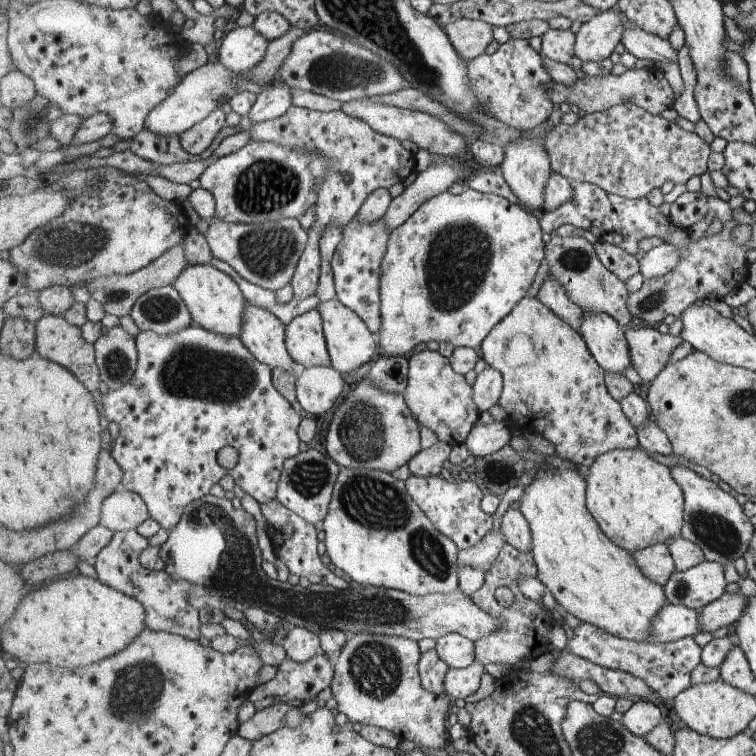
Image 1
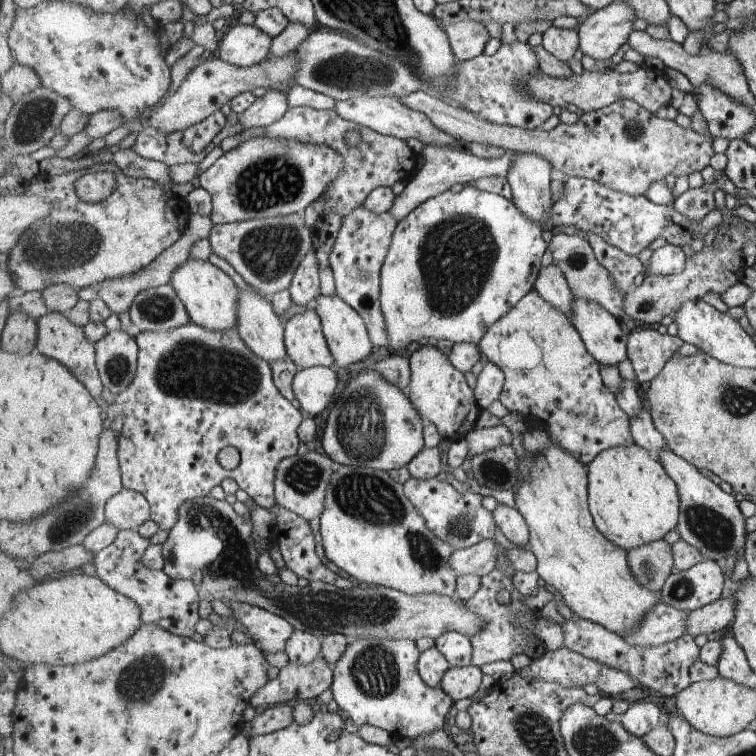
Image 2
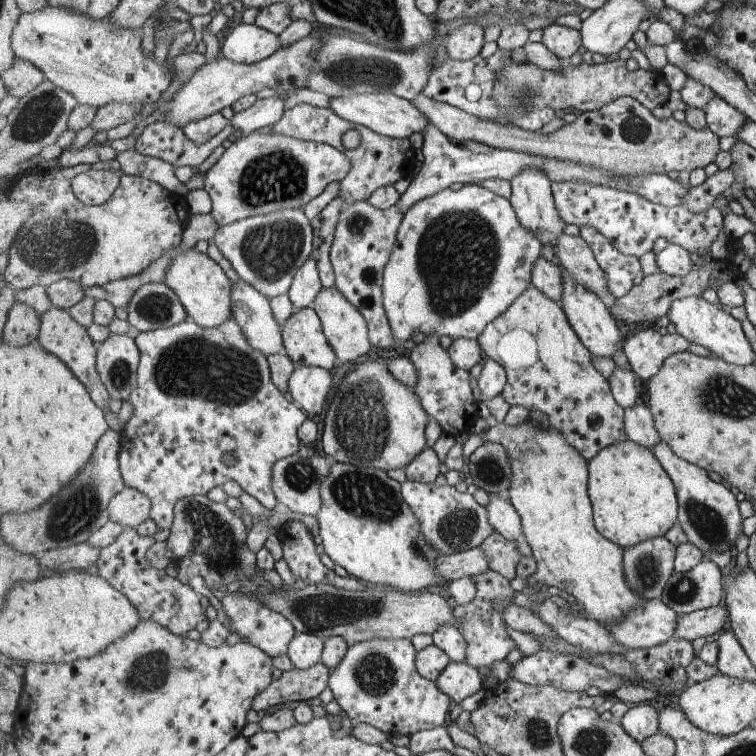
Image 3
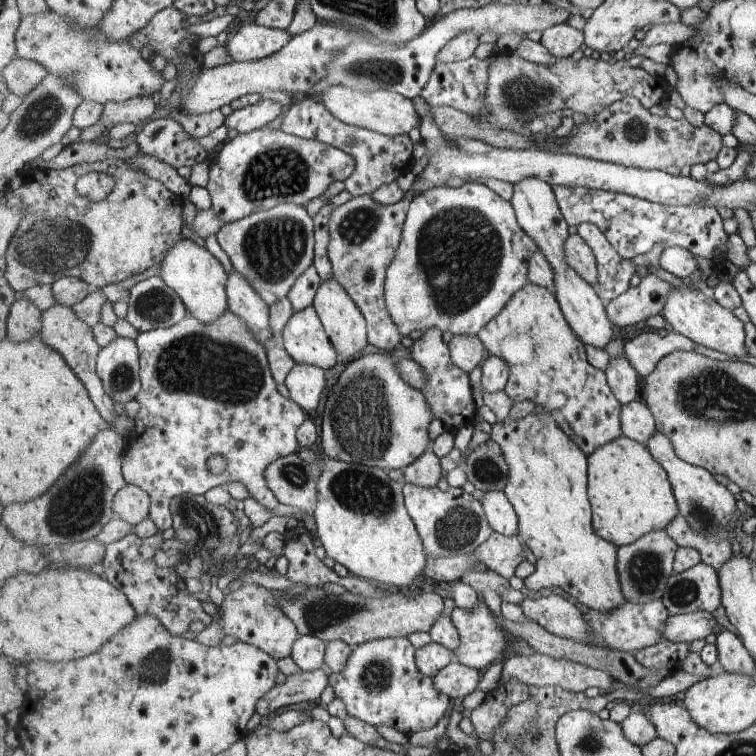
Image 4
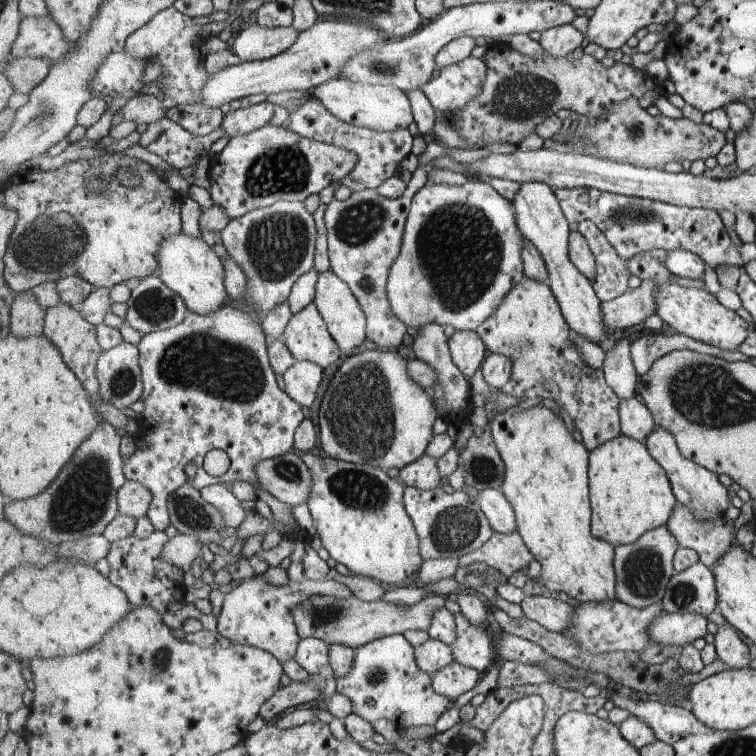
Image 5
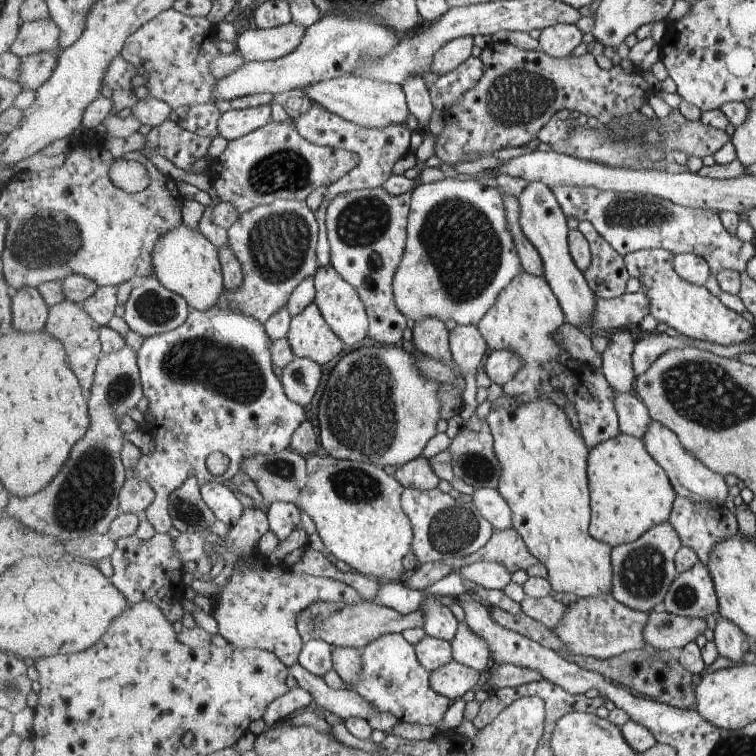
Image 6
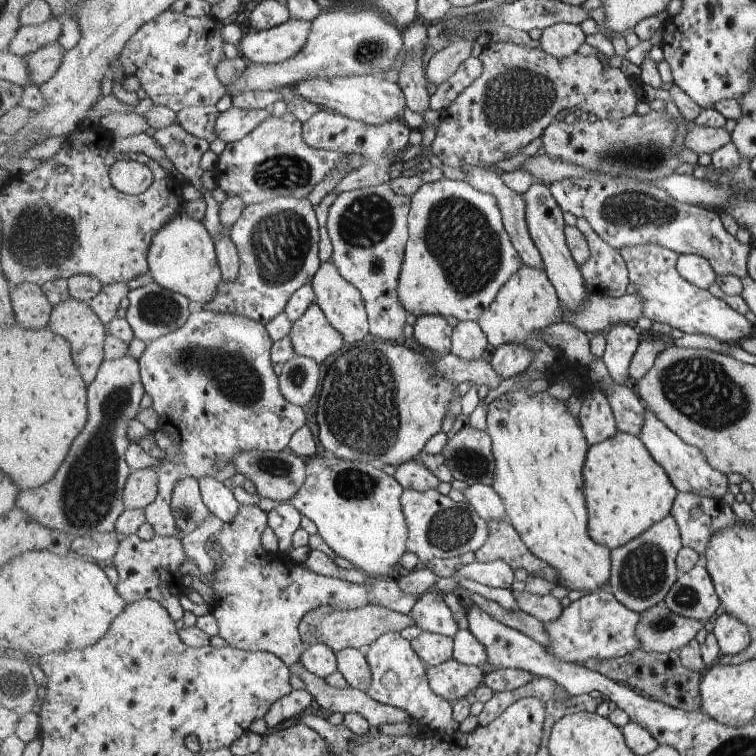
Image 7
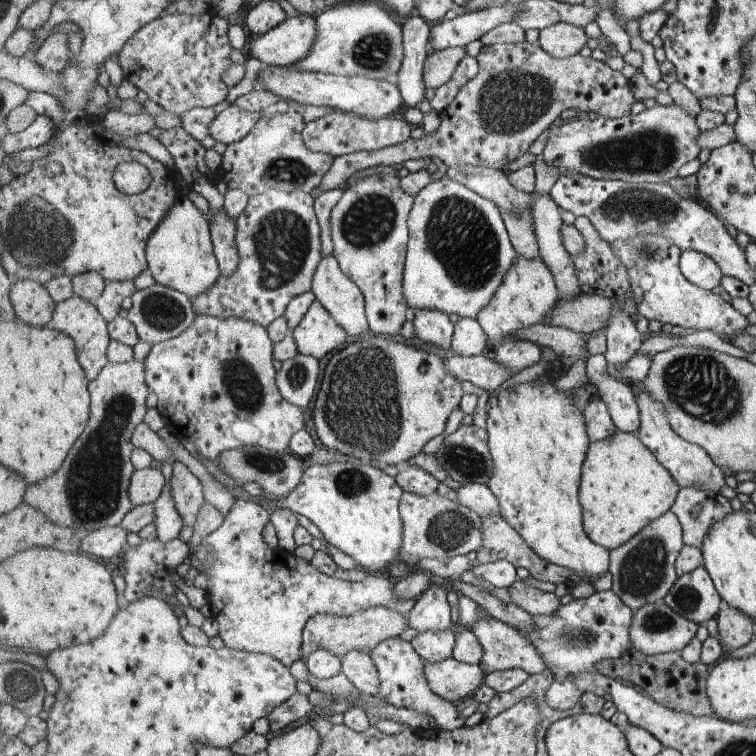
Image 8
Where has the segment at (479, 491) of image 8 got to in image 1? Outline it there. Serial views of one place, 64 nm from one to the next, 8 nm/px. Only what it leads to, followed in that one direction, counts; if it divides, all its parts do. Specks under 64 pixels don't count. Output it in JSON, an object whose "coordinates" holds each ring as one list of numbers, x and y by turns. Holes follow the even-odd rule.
{"coordinates":[[507,509,501,518,500,529,505,533,506,539,515,548,529,552,533,548,533,535,530,521,520,509]]}

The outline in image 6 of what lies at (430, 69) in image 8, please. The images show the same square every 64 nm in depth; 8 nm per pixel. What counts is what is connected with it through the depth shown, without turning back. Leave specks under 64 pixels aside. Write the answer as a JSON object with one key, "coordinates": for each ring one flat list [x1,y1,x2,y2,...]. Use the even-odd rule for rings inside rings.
{"coordinates":[[461,37,447,43,437,54,431,66,431,72,438,77,445,76,459,68,473,54,473,37]]}

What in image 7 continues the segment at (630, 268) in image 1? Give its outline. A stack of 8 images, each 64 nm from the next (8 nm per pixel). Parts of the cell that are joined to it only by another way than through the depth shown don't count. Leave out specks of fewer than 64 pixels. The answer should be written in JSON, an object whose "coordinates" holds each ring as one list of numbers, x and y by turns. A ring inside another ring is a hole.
{"coordinates":[[587,218,578,219,577,227,587,237,591,249,591,258,578,266,585,277,587,290,593,295,626,295,630,272,623,255,595,232]]}

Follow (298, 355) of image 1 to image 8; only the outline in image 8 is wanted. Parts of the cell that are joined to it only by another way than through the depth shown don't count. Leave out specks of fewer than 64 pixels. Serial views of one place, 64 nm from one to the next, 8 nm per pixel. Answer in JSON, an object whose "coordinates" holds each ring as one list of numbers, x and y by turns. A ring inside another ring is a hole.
{"coordinates":[[316,300,301,324,293,331,299,353,323,360,325,356,340,350,347,342,345,328,331,318,327,308]]}

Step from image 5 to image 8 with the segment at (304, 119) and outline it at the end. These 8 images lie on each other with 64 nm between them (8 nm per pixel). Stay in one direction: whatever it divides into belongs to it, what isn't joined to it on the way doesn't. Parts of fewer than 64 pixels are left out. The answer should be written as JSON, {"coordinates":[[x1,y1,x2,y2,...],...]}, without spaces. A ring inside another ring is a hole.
{"coordinates":[[332,112,306,124,302,135,303,142,308,149,316,153,325,153,340,157,359,151,375,151,383,148,403,144,411,138,414,126,403,118,381,118,369,120,369,118,351,114,351,112]]}

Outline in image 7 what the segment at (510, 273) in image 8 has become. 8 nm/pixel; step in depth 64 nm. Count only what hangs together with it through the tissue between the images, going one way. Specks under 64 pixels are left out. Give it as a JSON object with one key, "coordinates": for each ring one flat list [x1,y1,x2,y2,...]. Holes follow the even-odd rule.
{"coordinates":[[521,262,521,268,509,279,506,286,499,290,495,302,483,312,478,322,487,335,488,342,495,349,503,344,515,343,525,344,535,354,535,362,524,372,523,377,513,388,531,388,531,384,539,379,547,380,549,386,556,381,570,381,575,389,585,393,581,399,581,409,578,418,583,424,583,432,592,447,595,444,605,442,613,438,619,432,617,420,609,398,605,396,603,389,591,380,587,366,577,362,571,362,565,354,553,350,545,340,539,338,539,332,563,321,563,304,558,292,544,268,531,268,525,262]]}

